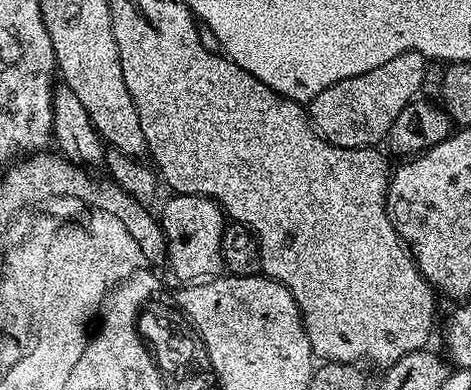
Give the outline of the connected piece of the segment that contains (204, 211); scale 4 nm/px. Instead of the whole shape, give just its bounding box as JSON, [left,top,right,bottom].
[158,193,226,284]

